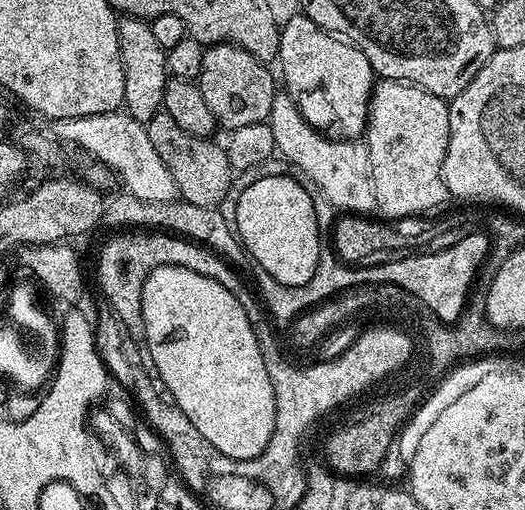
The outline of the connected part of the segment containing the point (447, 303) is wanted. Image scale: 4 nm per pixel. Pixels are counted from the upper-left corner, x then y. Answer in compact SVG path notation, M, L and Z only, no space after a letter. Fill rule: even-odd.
M469 231L465 238L460 239L447 250L418 253L399 259L397 262L389 262L383 268L354 268L352 273L341 273L341 269L337 269L337 265L333 265L333 261L329 261L329 255L333 252L331 248L328 253L325 253L325 265L315 267L315 275L299 287L291 287L283 283L273 285L275 279L271 275L267 275L267 271L263 271L263 267L257 265L253 269L254 282L252 281L252 284L255 289L255 284L257 284L256 292L259 294L260 304L263 306L264 312L274 322L277 320L292 323L306 310L330 300L333 295L329 289L334 289L337 293L337 285L343 285L347 291L352 290L353 287L349 281L356 281L358 285L365 282L385 282L397 285L422 300L438 320L444 323L457 323L462 320L463 314L470 304L470 290L478 280L478 273L481 272L481 267L485 264L489 254L490 238L484 232L481 233ZM329 265L333 265L333 273L329 273Z

